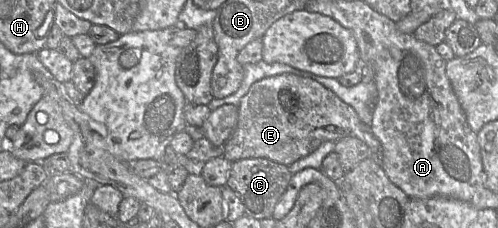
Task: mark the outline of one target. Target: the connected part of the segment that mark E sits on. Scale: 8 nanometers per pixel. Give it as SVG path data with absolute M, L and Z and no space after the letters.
M284 73L255 82L243 96L236 128L223 146L223 157L230 162L266 158L288 167L314 152L322 143L337 142L349 136L364 142L371 156L380 162L379 140L351 106L314 79Z

